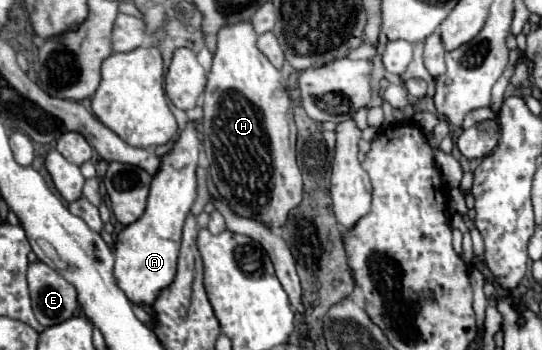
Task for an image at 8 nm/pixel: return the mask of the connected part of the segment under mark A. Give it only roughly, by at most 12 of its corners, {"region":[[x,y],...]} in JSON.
{"region":[[191,122],[117,234],[113,276],[137,306],[175,278],[197,198]]}

